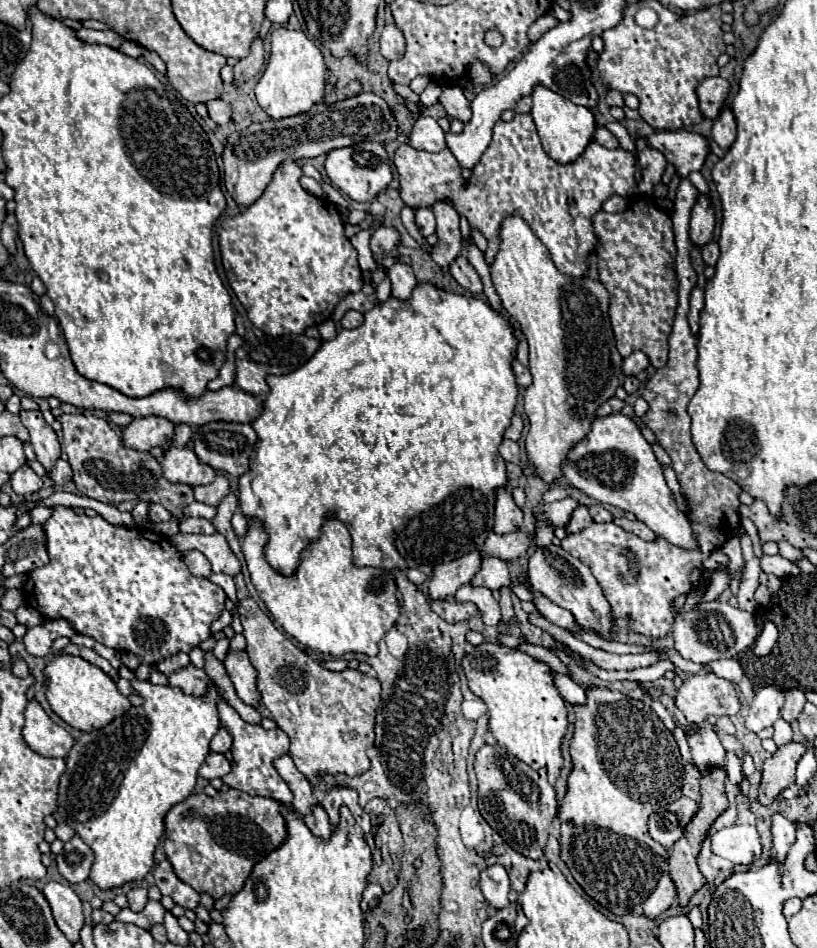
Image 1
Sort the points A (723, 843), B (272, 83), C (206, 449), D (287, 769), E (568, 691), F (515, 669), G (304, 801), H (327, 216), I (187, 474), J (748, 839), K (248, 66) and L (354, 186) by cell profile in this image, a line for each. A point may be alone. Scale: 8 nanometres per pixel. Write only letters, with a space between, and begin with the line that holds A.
A J
B
C
D G
E
F
H
I
K
L

